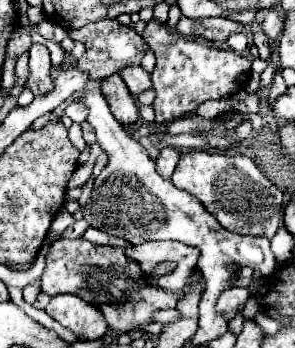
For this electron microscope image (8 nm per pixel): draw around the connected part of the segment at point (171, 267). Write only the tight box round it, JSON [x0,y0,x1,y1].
[126,242,198,292]

